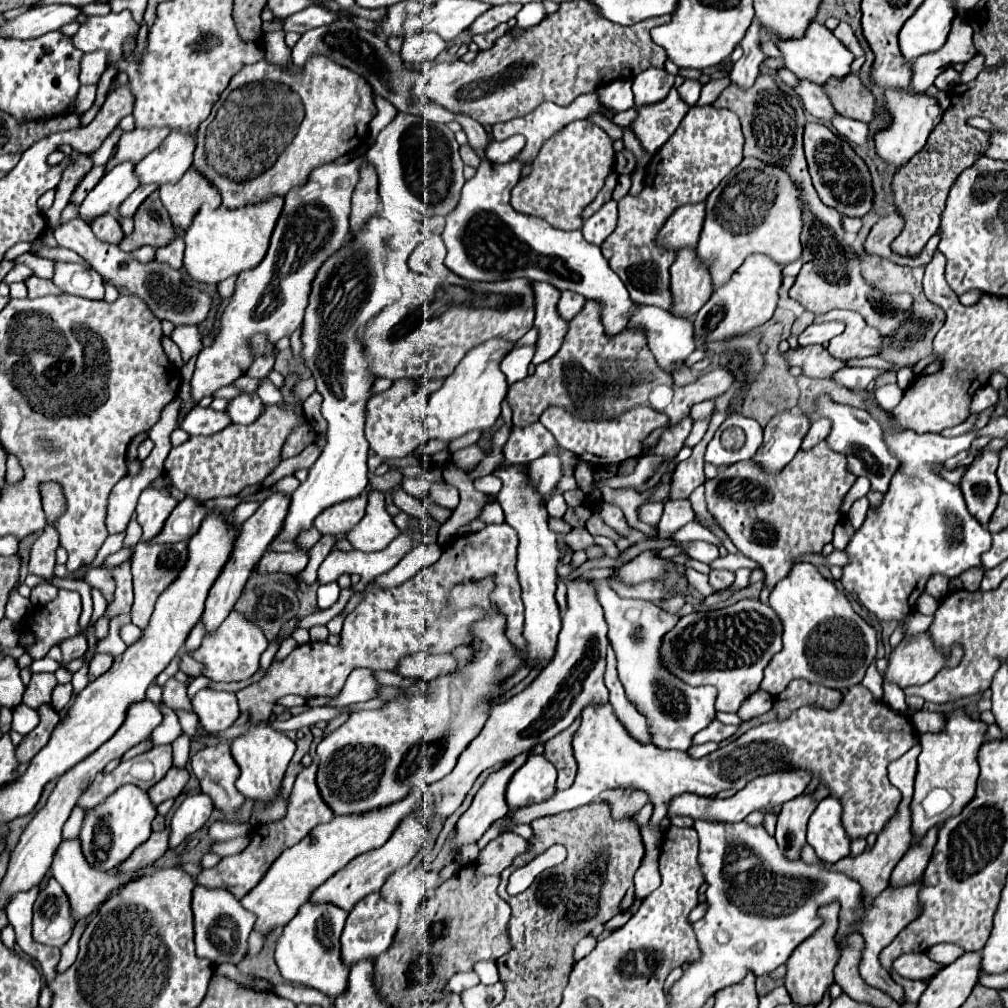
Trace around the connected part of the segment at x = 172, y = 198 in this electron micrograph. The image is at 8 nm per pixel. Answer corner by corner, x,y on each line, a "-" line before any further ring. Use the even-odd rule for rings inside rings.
190,167
178,183
162,185
160,199
170,213
174,227
180,227
182,231
192,223
194,213
202,203
208,203
214,209
220,205
218,189
194,167

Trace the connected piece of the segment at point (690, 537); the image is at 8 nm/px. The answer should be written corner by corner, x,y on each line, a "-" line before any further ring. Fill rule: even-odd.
690,521
688,525
684,525
682,529
678,529
671,538
675,541
698,541
698,539
704,539
708,543
714,543
714,545
722,545
722,539
716,537
714,533
710,533
706,527
700,527
696,521

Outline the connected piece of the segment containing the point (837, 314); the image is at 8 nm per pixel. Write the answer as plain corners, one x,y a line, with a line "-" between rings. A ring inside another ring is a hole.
834,311
834,313
826,313
826,317
816,317
816,321
834,321
834,319
844,321
846,331
830,341
828,353
832,357
848,361
848,359
862,359
880,353
878,329
866,325
866,321
858,317
858,313

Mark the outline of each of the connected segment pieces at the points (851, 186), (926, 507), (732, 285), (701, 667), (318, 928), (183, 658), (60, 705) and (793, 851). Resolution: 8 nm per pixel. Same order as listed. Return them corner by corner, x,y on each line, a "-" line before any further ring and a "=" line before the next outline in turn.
808,123
804,129
804,151
808,159
812,185
824,205
836,209
840,215
846,217
864,217
872,211
874,191
870,171
844,139
834,135
822,123
=
874,401
870,403
870,413
882,425
886,443
890,445
890,451
900,459
902,465
898,473
892,477
890,489
884,495
882,505
876,511
868,511
864,525
856,531
856,535
848,543
846,553
850,557
850,565
844,567
842,585
846,591
856,593
860,603
878,619
898,621
916,609
916,601
924,593
924,585
932,575
940,573
946,577
958,577
960,573
972,567
982,567
980,555
990,549
992,535
968,513
958,485
952,485
934,473
934,465
942,465
946,459
954,457
956,453
968,451
972,441
976,439
976,433
966,433
952,439
946,439
938,433
924,433
924,435
918,435
914,431
898,433
894,431
892,417
878,403
=
750,255
732,273
732,277
714,289
712,297
694,317
694,339
698,345
706,341
724,341
730,335
748,333
766,323
778,303
778,289
782,285
782,265
766,255
=
744,599
730,607
716,609
710,613
698,611
682,617
678,625
666,633
662,641
662,663
688,685
714,685
718,689
716,709
718,711
738,711
740,705
760,687
764,669
770,659
782,649
782,623
774,609
758,599
=
304,903
296,917
286,923
278,945
276,945
276,965
280,975
298,985
306,985
318,989
320,993
336,999
348,987
348,971
350,967
344,965
340,955
340,935
344,929
348,913
342,909
334,909
334,905
310,905
=
180,653
180,671
184,671
186,675
194,675
198,677
202,671
202,665
198,665
198,661
194,661
188,653
=
70,683
68,685
58,685
54,689
54,693
52,693
52,707
54,707
54,711
60,713
68,705
70,697
72,697
72,685
=
812,793
800,795
782,805
782,813
778,815
776,825
776,841
786,857
798,859
798,851
806,843
806,823
814,813
816,805
818,803
814,801

